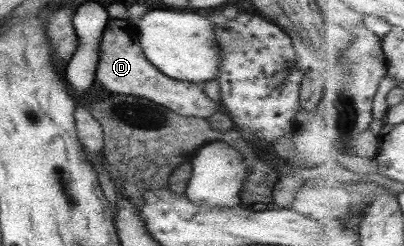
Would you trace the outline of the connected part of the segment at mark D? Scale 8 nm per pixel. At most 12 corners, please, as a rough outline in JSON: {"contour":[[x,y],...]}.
{"contour":[[110,18],[97,83],[177,115],[222,110],[201,84],[171,80],[142,52],[135,25]]}

